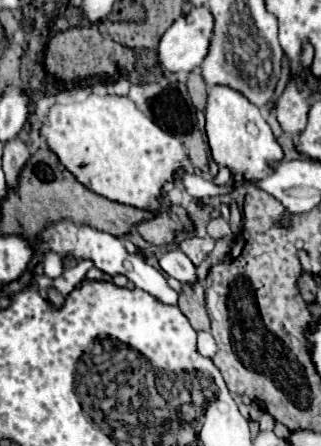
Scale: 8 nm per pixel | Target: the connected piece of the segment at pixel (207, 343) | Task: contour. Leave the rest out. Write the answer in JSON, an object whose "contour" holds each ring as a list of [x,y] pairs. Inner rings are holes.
{"contour":[[[199,332],[199,338],[197,338],[197,350],[201,356],[205,358],[213,358],[215,352],[217,352],[217,344],[213,340],[213,336],[209,332]]]}

